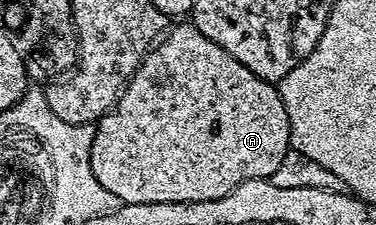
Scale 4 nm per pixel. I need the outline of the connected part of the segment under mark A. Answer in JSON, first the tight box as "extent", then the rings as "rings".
{"extent":[91,22,291,205],"rings":[[[191,22],[174,24],[177,25],[168,29],[164,39],[150,48],[149,53],[145,55],[145,61],[135,70],[135,74],[118,96],[116,104],[96,121],[93,129],[91,170],[95,178],[99,178],[99,186],[103,186],[103,190],[111,190],[111,194],[115,194],[115,198],[119,198],[122,205],[194,204],[204,200],[218,200],[231,194],[231,190],[235,190],[243,182],[270,178],[291,150],[287,110],[281,101],[280,91],[270,81],[251,74],[251,70],[247,70],[247,66],[243,66],[239,58],[231,58],[231,54],[227,54],[223,46],[215,46],[215,42],[211,42],[211,38],[207,38],[207,34],[203,34]]]}

